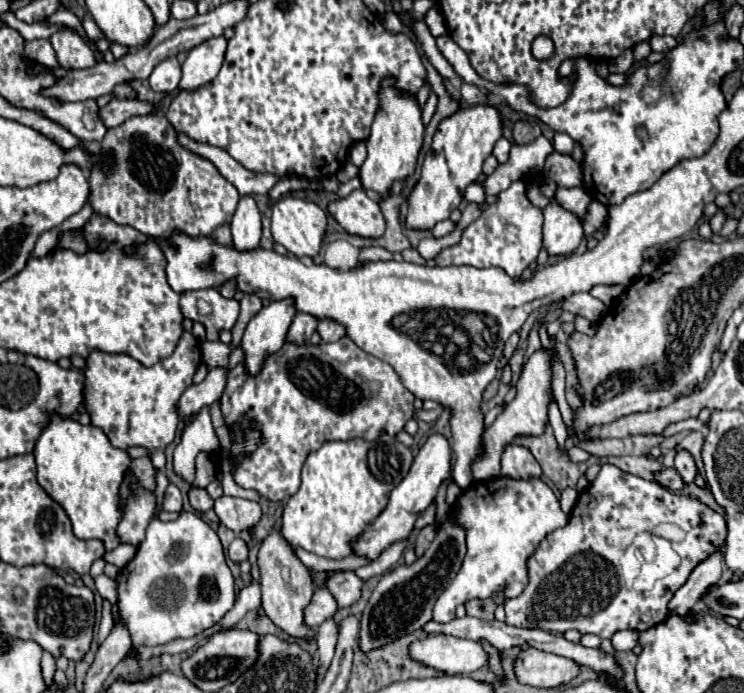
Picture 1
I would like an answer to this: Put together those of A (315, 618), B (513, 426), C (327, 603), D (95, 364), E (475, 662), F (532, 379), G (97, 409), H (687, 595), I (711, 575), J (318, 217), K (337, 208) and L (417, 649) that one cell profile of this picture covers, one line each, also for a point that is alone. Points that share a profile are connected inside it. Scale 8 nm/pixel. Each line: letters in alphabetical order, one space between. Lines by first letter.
A C
B F
D G
E L
H I
J
K

